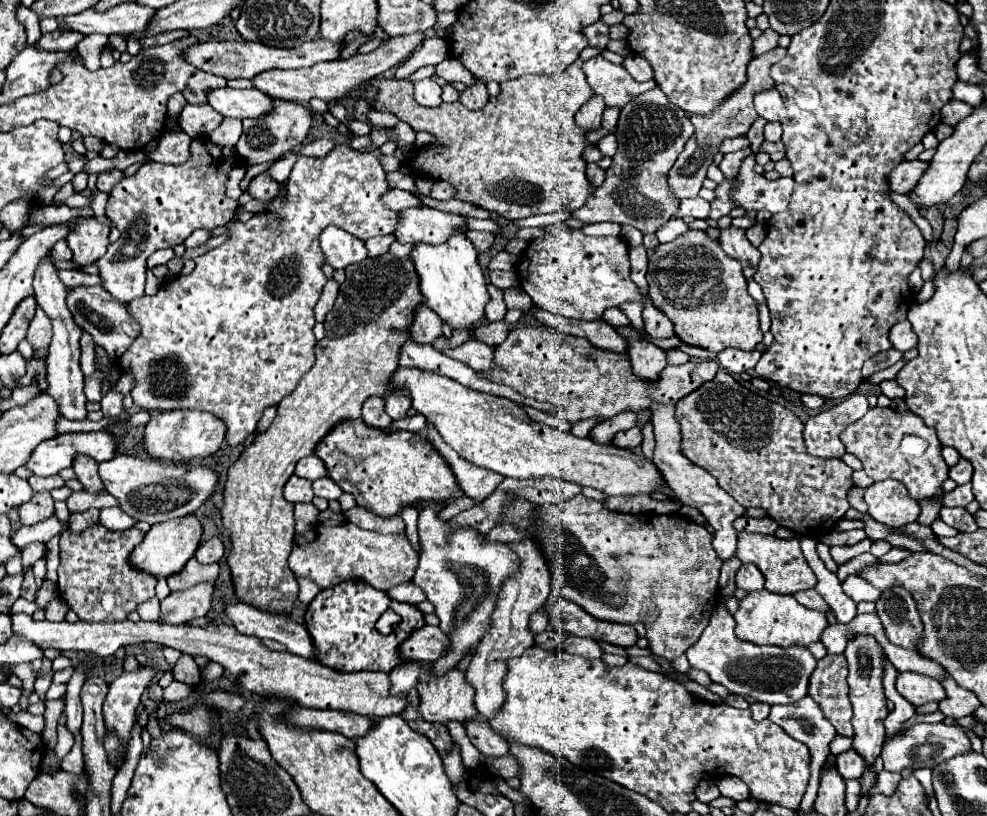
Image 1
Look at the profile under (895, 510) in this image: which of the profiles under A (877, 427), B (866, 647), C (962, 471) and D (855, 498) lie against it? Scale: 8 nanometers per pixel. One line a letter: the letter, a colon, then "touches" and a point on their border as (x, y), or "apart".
A: touches (899, 482)
B: apart
C: apart
D: touches (865, 501)

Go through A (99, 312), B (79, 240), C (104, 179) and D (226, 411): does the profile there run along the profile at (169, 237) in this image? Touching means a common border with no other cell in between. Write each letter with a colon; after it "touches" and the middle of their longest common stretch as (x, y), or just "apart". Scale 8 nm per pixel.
A: touches (112, 295)
B: touches (103, 255)
C: touches (114, 184)
D: touches (134, 298)

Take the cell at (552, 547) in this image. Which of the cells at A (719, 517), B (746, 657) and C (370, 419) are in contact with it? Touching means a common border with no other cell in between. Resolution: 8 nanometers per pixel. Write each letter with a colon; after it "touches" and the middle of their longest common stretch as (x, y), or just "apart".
A: touches (714, 549)
B: touches (703, 629)
C: apart

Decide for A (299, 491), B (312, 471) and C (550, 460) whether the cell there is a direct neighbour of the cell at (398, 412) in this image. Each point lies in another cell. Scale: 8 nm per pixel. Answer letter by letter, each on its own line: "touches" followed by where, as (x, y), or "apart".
A: apart
B: apart
C: touches (407, 392)

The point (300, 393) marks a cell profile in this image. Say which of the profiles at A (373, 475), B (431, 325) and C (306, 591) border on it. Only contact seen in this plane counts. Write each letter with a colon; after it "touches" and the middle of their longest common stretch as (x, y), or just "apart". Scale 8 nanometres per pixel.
A: touches (333, 430)
B: touches (413, 318)
C: touches (297, 589)

